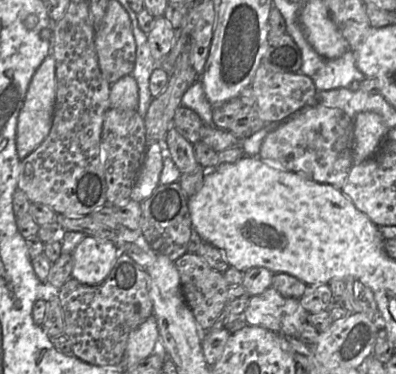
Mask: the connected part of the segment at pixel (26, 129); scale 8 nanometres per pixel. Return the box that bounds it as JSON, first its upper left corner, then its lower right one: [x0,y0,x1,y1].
[16,54,56,160]

